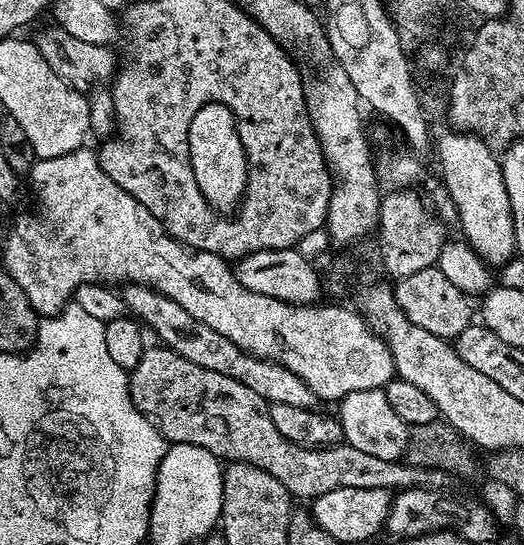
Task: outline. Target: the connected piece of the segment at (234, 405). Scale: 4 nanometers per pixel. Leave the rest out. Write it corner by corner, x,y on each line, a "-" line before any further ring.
165,346
147,347
146,353
136,362
134,368
129,369
130,397
150,421
160,430
162,437
170,444
191,444
200,446
217,456
219,461
236,464
251,464
263,468
284,490
288,490
291,497
298,496
306,502
313,502
320,494
329,494
331,490
395,490
404,488
436,488
449,489
452,477
444,470
422,469
403,462
402,460
389,460
388,458
375,458
372,454
364,454
356,450
356,446
348,443
332,444
325,448
307,448
304,444
292,442
280,434
276,422
272,422
270,404
256,390
248,390
244,382
236,382
236,378
228,378
226,374
216,374
216,370
204,370
204,366
196,366
196,362
188,362
180,354

